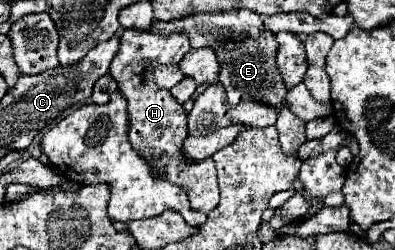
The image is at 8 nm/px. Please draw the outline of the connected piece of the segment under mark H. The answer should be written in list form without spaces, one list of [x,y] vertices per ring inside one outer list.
[[[125,30],[121,36],[121,48],[115,54],[109,74],[119,84],[121,94],[129,104],[129,142],[137,148],[145,158],[155,158],[165,180],[185,186],[189,194],[189,202],[193,210],[211,212],[219,202],[219,188],[217,188],[217,174],[215,162],[207,158],[205,162],[195,162],[193,166],[185,166],[181,162],[181,142],[189,136],[187,134],[187,114],[181,104],[165,88],[157,88],[153,80],[153,66],[157,64],[171,64],[181,62],[181,58],[191,50],[189,38],[183,34],[173,34],[169,38],[159,38],[157,34]]]

